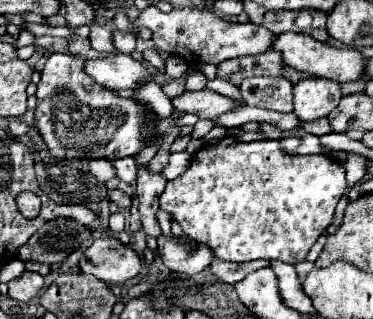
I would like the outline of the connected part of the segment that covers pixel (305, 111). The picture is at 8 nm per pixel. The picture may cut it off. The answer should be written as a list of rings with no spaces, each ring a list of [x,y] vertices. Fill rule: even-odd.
[[[304,78],[294,84],[294,114],[302,122],[328,116],[342,98],[340,84],[326,78]]]

